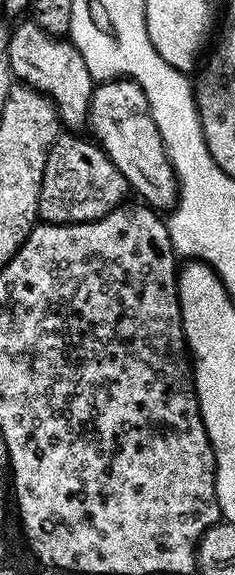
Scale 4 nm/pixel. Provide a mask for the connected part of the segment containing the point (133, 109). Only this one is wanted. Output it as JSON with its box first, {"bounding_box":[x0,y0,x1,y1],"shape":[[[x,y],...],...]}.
{"bounding_box":[88,76,180,211],"shape":[[[123,76],[99,83],[92,92],[88,122],[96,133],[94,138],[100,149],[107,152],[129,187],[135,193],[137,190],[144,197],[141,199],[153,210],[171,211],[180,197],[180,183],[162,144],[162,136],[148,113],[146,92],[142,92],[139,84]]]}

